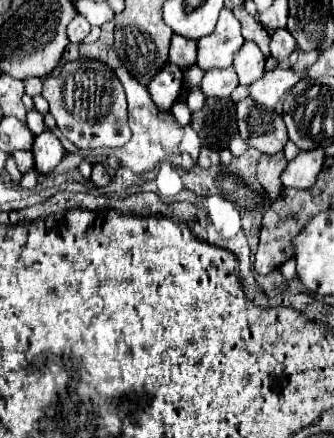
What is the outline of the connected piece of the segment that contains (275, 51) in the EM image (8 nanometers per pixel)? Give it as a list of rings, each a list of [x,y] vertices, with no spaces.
[[[279,28],[277,32],[273,32],[271,36],[271,56],[275,56],[279,62],[287,60],[289,54],[297,48],[293,36],[285,30],[285,28]]]

